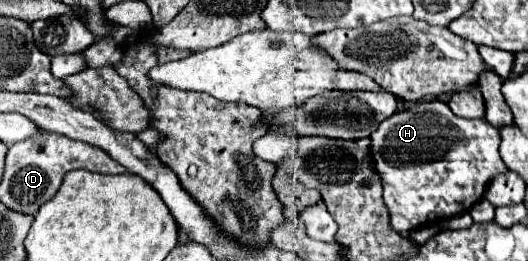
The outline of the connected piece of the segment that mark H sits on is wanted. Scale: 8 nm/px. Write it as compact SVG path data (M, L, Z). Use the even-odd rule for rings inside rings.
M440 100L418 102L386 118L370 136L370 158L374 160L374 172L378 172L382 180L384 204L390 212L390 226L396 228L396 232L410 232L424 224L440 222L468 212L478 200L482 200L490 180L508 170L498 154L498 146L500 132L496 128L490 128L490 122L486 118L458 118L448 108L448 104Z

